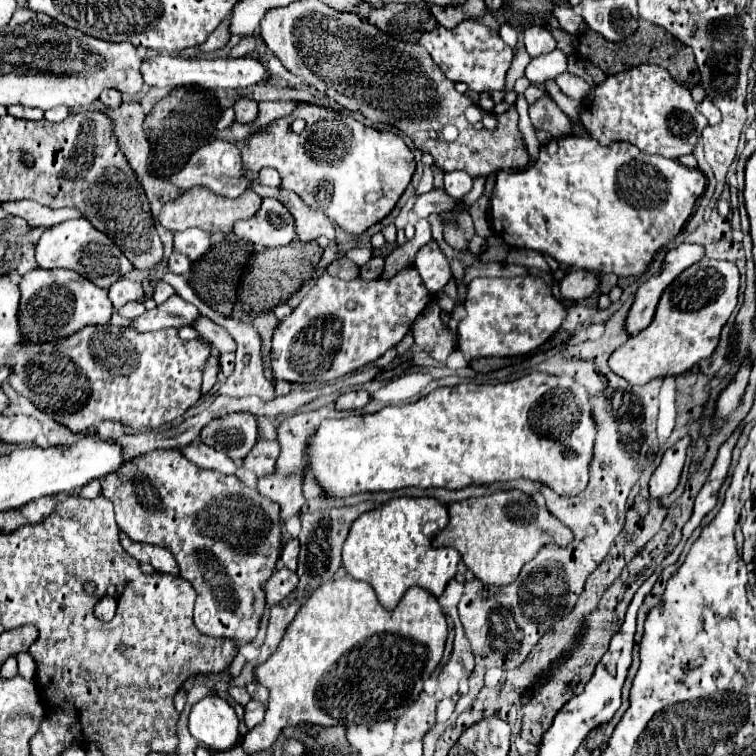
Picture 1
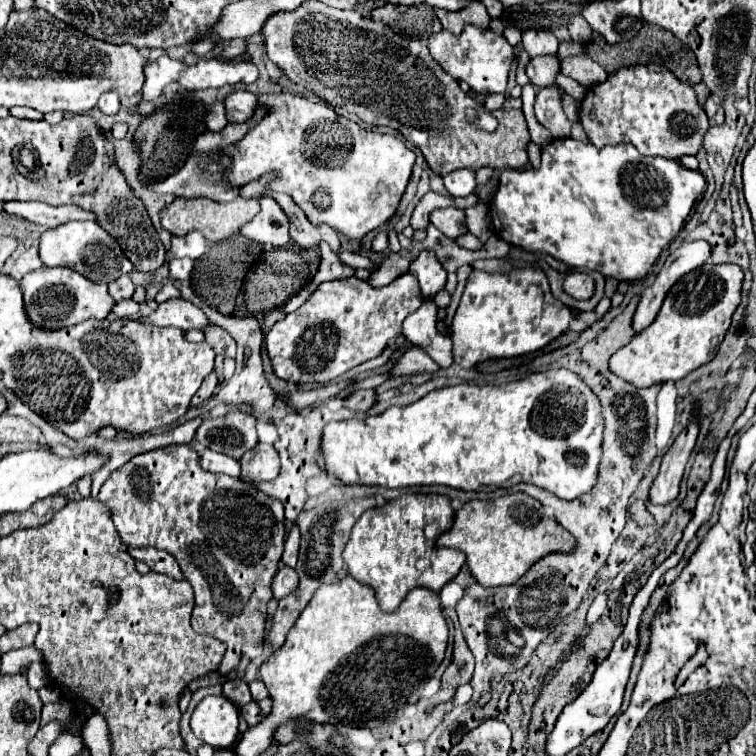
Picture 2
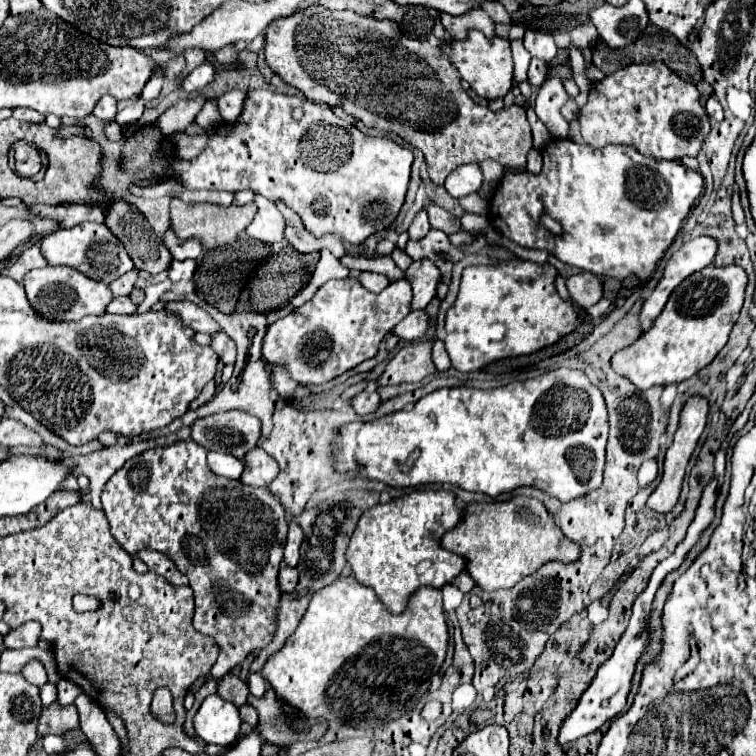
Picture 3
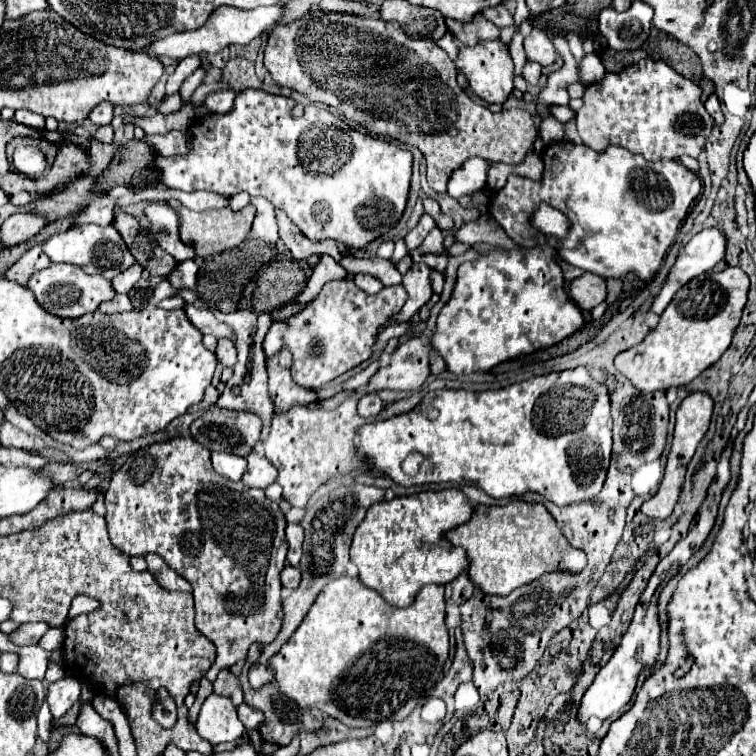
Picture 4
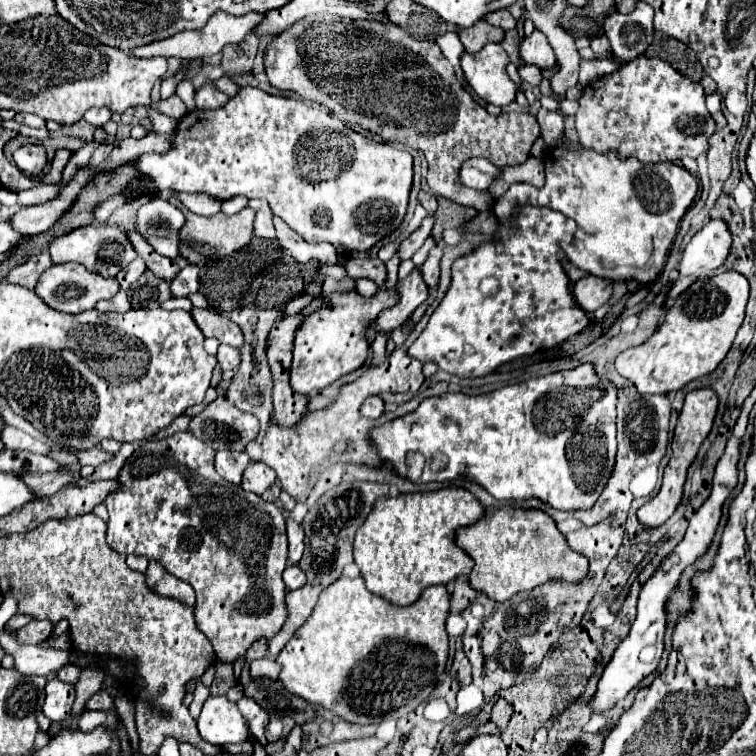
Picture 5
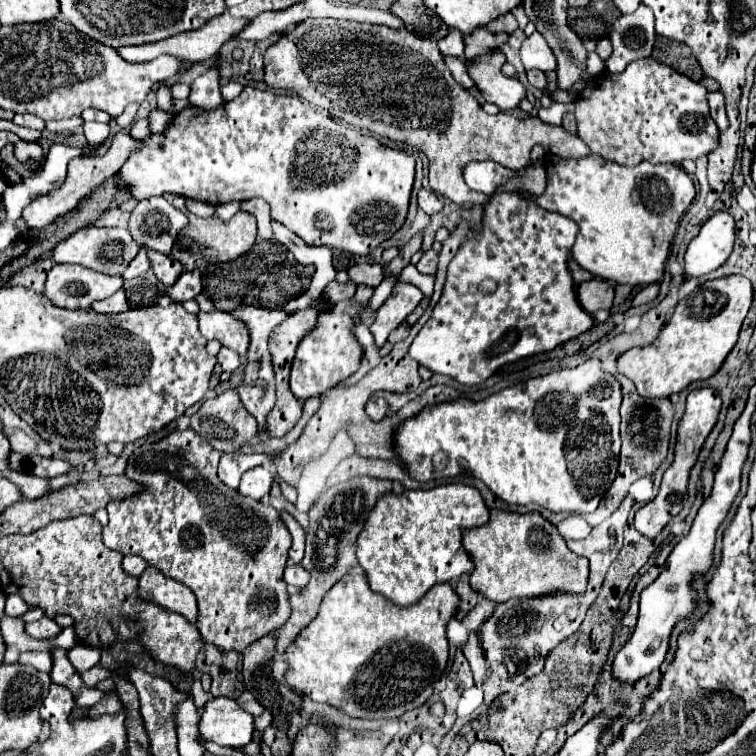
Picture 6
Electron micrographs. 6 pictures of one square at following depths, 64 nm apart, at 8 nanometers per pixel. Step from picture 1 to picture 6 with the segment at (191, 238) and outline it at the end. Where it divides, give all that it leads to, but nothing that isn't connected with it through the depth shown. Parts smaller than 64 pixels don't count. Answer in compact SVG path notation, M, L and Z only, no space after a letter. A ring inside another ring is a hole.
M150 196L136 204L128 220L128 232L140 246L170 254L178 232L188 224L182 210L174 208L162 196Z

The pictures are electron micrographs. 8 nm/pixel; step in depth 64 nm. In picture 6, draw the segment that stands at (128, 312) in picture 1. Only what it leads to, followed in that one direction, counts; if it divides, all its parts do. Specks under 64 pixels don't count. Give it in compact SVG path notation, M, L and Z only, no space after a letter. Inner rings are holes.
M118 290L116 294L94 302L90 308L94 312L102 312L102 314L118 314L118 312L128 308L128 302L126 302L126 296L124 296L124 290Z

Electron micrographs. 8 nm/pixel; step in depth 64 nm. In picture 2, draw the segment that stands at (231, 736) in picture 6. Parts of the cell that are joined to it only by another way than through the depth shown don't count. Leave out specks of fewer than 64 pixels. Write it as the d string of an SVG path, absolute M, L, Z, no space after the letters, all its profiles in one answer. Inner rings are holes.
M206 696L190 720L192 732L212 748L232 748L238 740L238 710L224 696Z

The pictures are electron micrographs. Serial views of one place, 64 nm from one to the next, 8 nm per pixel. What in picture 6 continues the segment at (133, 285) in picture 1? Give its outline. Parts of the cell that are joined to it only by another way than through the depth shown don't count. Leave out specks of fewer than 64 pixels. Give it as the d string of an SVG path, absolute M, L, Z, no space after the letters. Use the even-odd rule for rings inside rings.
M140 248L140 252L136 254L136 258L130 262L128 270L122 276L124 276L124 280L130 280L130 278L136 278L136 276L142 276L148 268L150 268L150 260L148 260L148 254L146 254L146 248Z

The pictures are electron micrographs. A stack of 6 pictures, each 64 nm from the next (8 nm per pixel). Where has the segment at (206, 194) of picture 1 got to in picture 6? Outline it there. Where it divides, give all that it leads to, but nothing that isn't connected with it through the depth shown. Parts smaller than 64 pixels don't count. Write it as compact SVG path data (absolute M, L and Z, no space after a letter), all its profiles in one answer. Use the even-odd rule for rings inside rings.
M186 212L190 216L190 224L186 228L182 228L182 232L178 234L170 256L178 262L182 262L182 266L186 270L196 270L214 262L230 262L240 258L242 254L246 254L254 242L256 242L256 220L254 216L250 216L248 212L238 212L234 214L228 222L220 222L216 216L212 218L200 218L194 216L192 212Z

